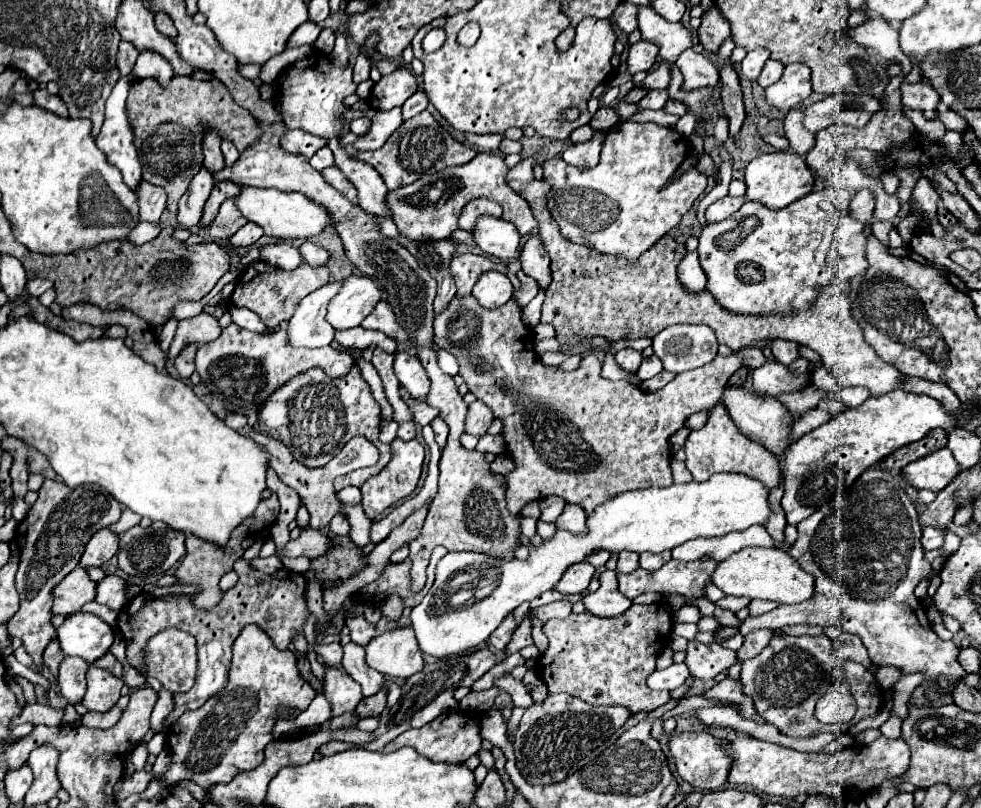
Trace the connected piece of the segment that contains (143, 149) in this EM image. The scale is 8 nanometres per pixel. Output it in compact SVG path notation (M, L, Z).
M174 76L166 88L162 88L156 80L150 80L150 78L136 80L130 88L126 106L128 106L130 124L134 130L134 144L136 144L136 150L140 154L140 162L142 162L142 178L148 180L150 184L166 188L166 192L168 192L166 208L170 212L178 210L178 200L186 192L192 176L198 174L198 170L202 168L204 156L202 156L202 148L200 148L200 140L202 140L202 134L198 130L200 124L210 124L210 126L218 128L220 136L230 140L240 152L260 136L258 122L252 118L252 114L248 110L244 110L242 106L238 106L234 102L228 88L220 80L204 82L204 80L194 80L192 76Z

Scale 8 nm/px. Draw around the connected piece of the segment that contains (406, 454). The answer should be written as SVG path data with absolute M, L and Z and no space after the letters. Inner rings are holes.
M396 438L392 444L392 460L390 464L374 478L366 480L366 484L360 486L360 492L362 492L362 508L366 512L366 516L370 520L376 520L386 508L394 506L398 500L406 498L412 494L412 490L416 488L418 484L418 478L420 478L420 470L422 470L422 462L424 462L424 448L418 440L410 440L410 442L404 442L400 438Z

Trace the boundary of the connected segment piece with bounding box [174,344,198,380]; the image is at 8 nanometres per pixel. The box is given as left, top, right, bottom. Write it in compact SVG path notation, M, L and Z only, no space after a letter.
M196 344L194 346L190 346L190 348L186 348L186 350L182 350L180 354L178 354L178 358L174 360L176 362L176 370L178 370L178 374L184 378L184 380L188 380L190 376L192 376L192 372L194 372L194 356L196 356Z

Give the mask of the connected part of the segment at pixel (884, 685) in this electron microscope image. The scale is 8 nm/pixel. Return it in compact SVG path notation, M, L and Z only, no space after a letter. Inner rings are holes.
M878 666L876 668L876 680L882 690L890 690L902 676L904 676L902 670L896 666Z

